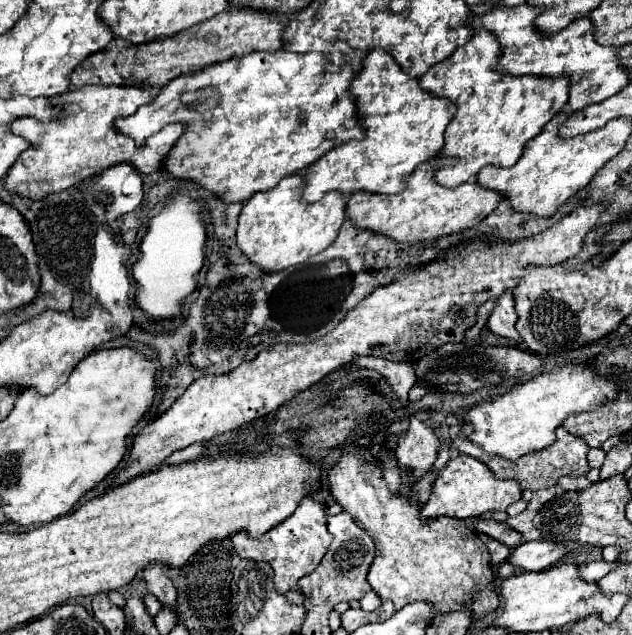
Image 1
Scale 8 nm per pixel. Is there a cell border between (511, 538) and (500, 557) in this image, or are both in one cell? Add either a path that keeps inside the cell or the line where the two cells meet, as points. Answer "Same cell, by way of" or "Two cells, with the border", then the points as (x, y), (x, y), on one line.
Two cells, with the border (478, 533), (483, 533), (484, 535), (490, 536), (492, 539), (498, 540), (500, 543), (506, 544), (507, 546), (509, 546), (509, 548), (512, 548)

